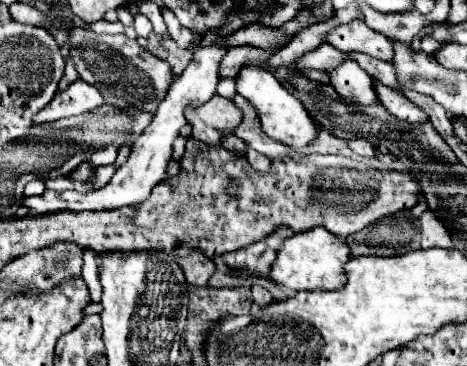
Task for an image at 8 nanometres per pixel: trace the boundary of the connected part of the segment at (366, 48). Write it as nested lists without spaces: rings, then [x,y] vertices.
[[[353,20],[349,24],[337,26],[325,38],[325,42],[333,44],[341,52],[363,52],[383,62],[391,62],[393,58],[393,40],[369,28],[361,20]]]

